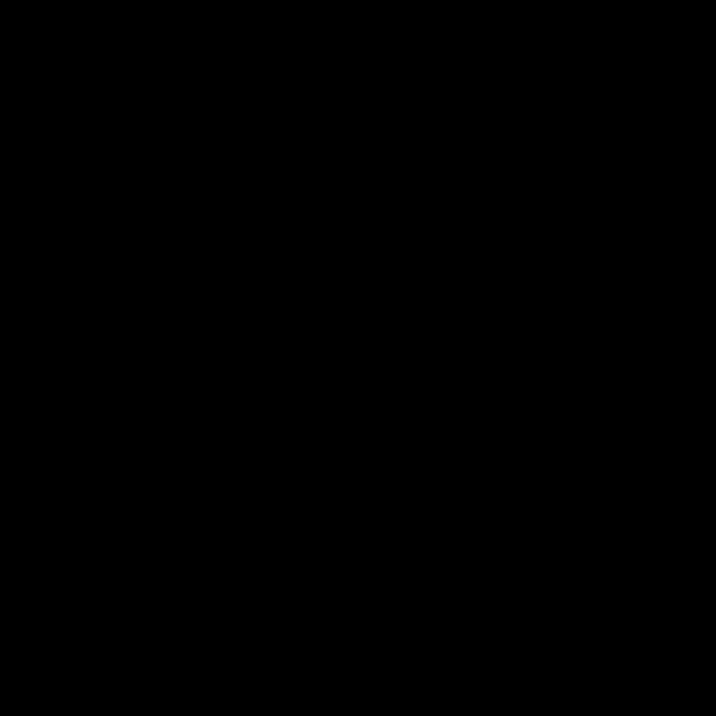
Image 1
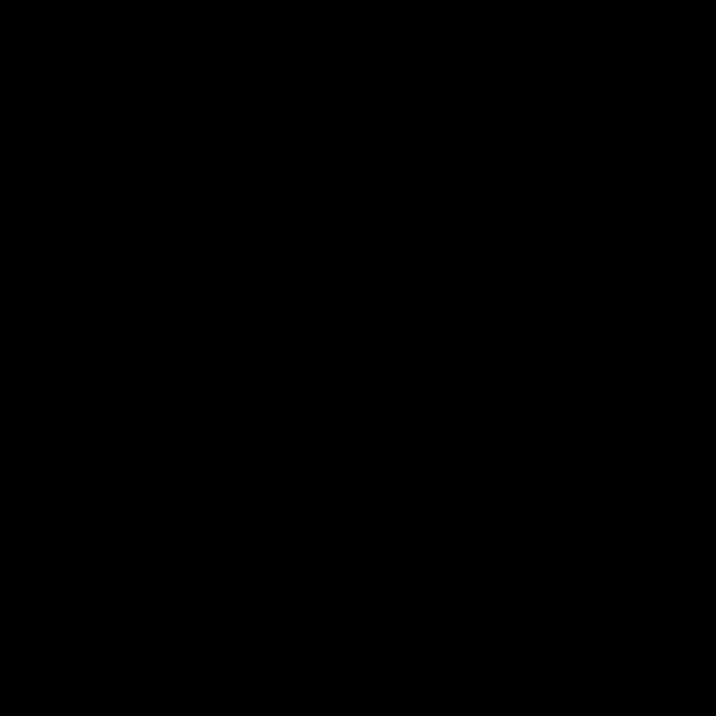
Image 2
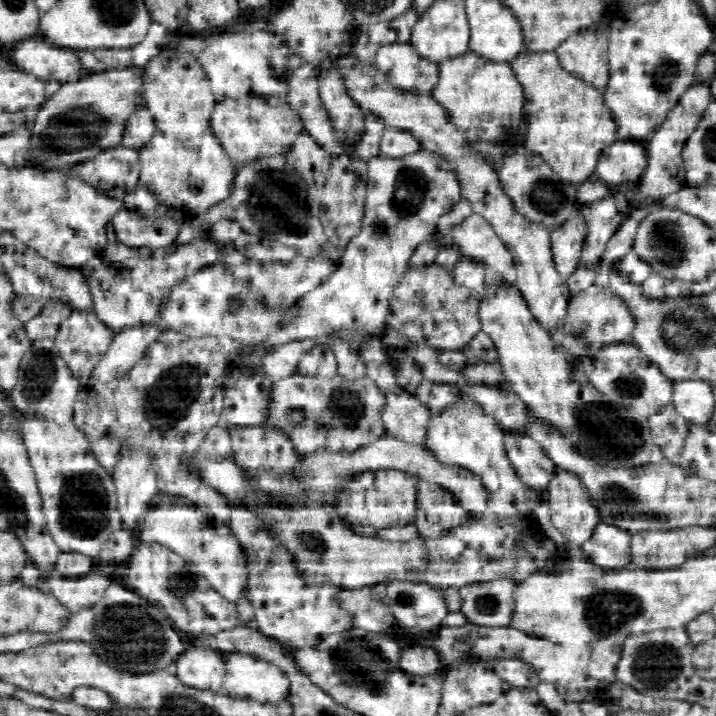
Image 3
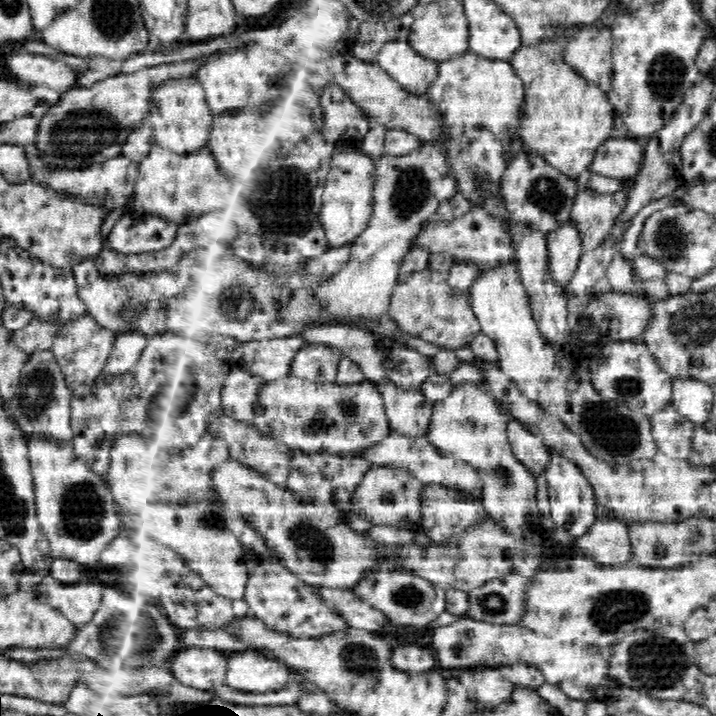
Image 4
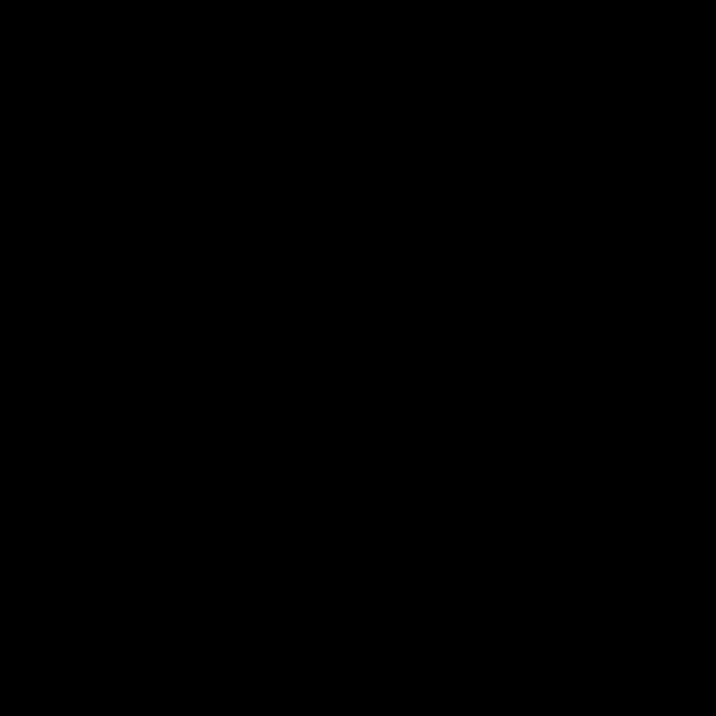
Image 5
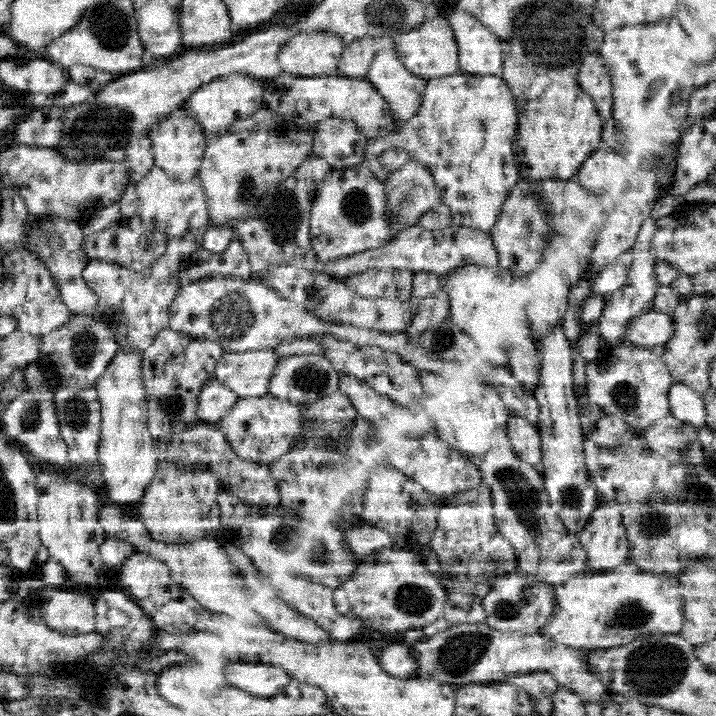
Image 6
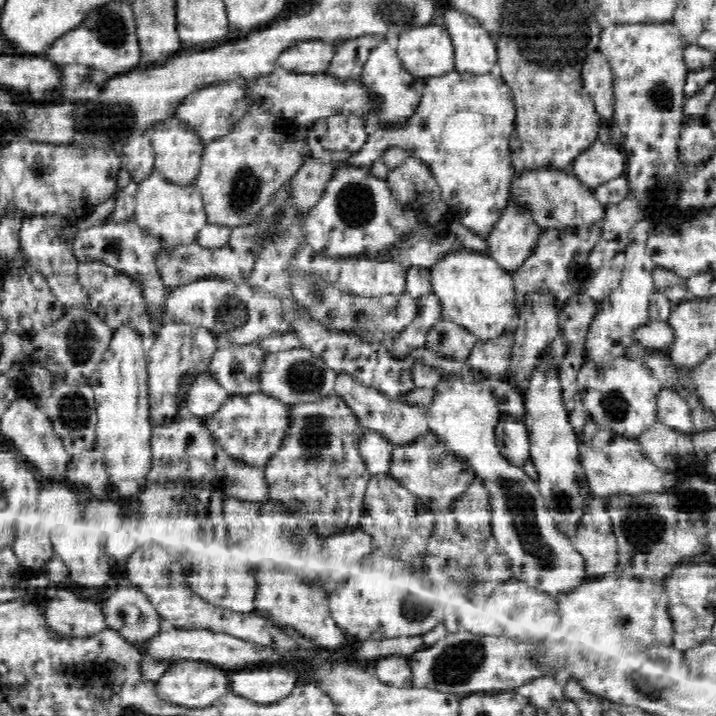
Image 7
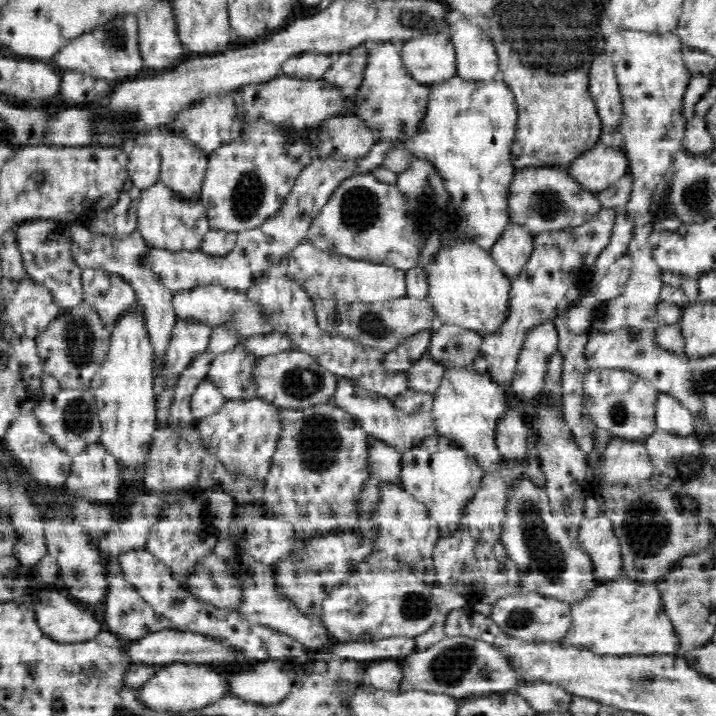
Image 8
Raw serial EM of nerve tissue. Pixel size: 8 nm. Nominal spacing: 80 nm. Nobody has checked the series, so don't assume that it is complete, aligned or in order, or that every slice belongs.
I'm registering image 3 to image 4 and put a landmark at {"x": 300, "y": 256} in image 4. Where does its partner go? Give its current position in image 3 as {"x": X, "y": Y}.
{"x": 299, "y": 261}

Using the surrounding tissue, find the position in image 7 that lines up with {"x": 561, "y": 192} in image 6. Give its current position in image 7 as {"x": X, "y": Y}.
{"x": 559, "y": 186}

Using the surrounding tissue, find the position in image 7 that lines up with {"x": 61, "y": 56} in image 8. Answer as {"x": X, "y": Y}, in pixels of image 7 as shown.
{"x": 56, "y": 55}

